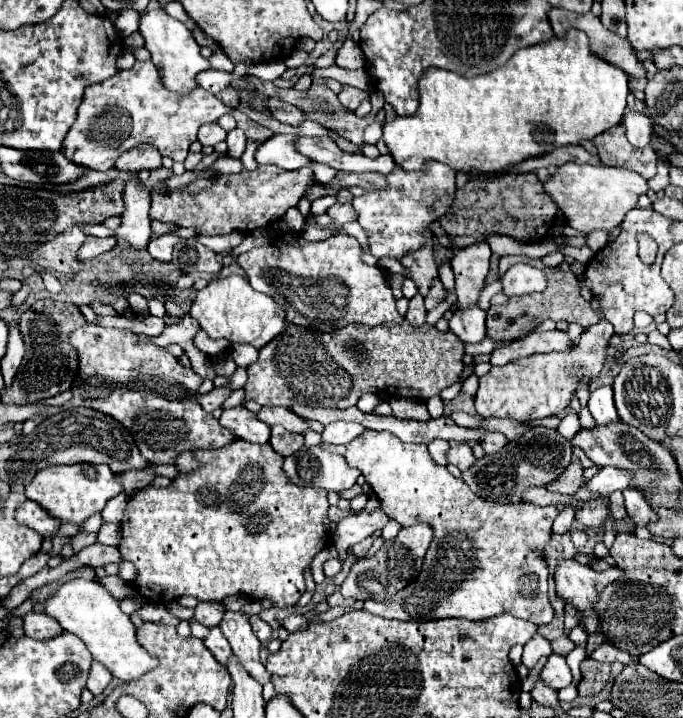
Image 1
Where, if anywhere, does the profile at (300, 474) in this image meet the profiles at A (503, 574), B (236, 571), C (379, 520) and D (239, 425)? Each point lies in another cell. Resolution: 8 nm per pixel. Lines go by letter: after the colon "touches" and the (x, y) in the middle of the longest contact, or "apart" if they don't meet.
A: touches (352, 466)
B: touches (296, 483)
C: apart
D: apart

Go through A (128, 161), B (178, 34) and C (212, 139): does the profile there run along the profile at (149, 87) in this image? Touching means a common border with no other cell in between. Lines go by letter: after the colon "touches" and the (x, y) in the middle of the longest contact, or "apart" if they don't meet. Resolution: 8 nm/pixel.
A: touches (137, 146)
B: touches (165, 86)
C: touches (202, 125)

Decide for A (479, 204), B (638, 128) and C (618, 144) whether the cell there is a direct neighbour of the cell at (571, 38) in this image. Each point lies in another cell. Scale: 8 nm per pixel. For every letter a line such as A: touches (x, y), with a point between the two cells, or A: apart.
A: touches (490, 176)
B: touches (625, 114)
C: touches (607, 130)

